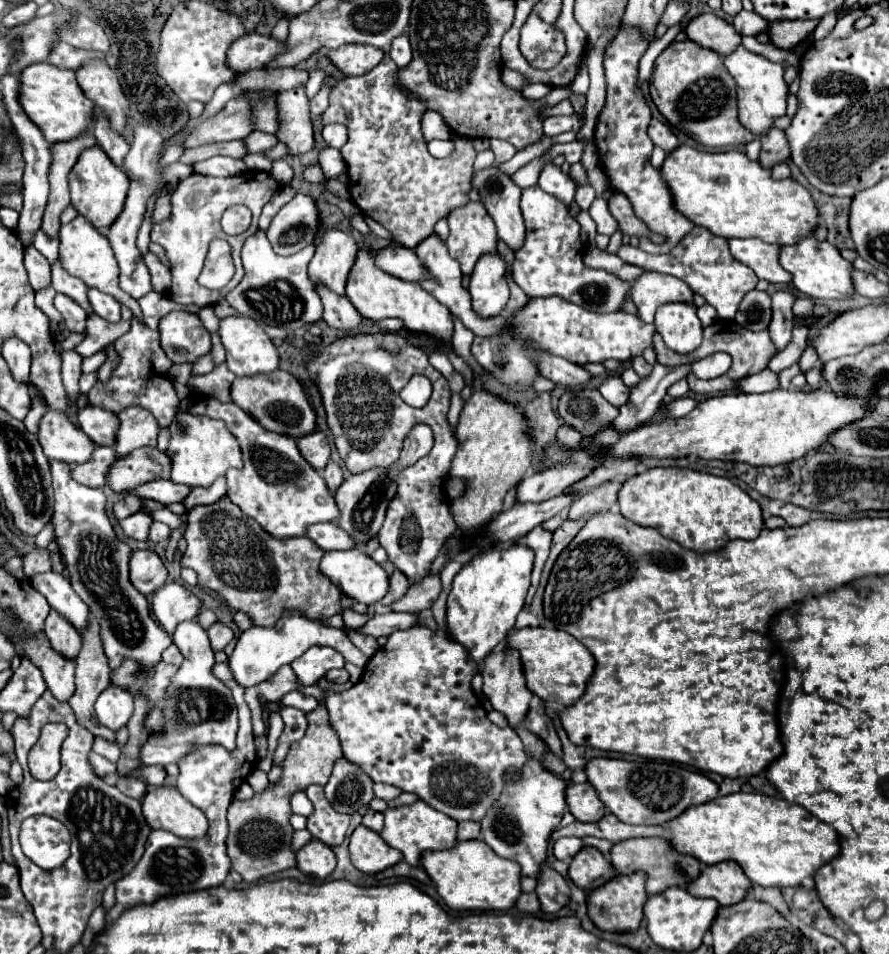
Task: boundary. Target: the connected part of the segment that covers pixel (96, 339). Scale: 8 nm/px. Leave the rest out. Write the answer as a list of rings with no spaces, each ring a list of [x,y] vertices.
[[[93,313],[87,317],[87,336],[75,350],[82,356],[88,357],[95,354],[109,343],[115,342],[131,327],[131,320],[121,321],[117,324],[109,323]]]

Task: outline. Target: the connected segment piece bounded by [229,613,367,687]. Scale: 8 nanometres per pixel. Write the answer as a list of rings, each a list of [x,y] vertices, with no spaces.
[[[283,613],[283,617],[277,621],[277,625],[273,629],[251,627],[241,633],[237,647],[235,647],[233,655],[229,657],[229,667],[231,667],[231,673],[237,681],[237,685],[255,687],[255,685],[263,683],[265,679],[269,679],[273,673],[277,673],[277,669],[281,665],[293,663],[297,657],[301,657],[301,653],[305,653],[313,645],[333,647],[339,653],[343,653],[345,661],[357,665],[357,667],[367,665],[367,657],[349,641],[349,637],[341,629],[327,627],[321,621],[309,621],[309,619],[301,617],[301,613]]]

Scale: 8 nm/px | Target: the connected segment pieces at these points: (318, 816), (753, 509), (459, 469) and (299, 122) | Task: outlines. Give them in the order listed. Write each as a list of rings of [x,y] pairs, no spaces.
[[[311,785],[307,789],[307,797],[313,801],[313,815],[307,819],[307,829],[315,839],[321,839],[323,843],[327,843],[329,847],[337,847],[341,845],[341,841],[345,839],[345,833],[349,829],[349,815],[341,815],[337,813],[329,801],[325,801],[323,795],[323,787],[319,785]]]
[[[653,467],[631,477],[619,491],[619,507],[629,521],[653,527],[685,549],[709,553],[731,539],[757,539],[763,529],[759,505],[735,483],[687,467]]]
[[[481,389],[475,391],[467,401],[459,417],[459,425],[455,429],[455,435],[459,439],[459,451],[451,465],[451,475],[467,479],[467,491],[463,497],[455,499],[451,503],[451,513],[455,517],[455,523],[461,529],[473,529],[473,525],[481,525],[481,521],[487,521],[487,517],[493,517],[493,513],[501,513],[503,497],[505,493],[515,487],[525,475],[531,473],[531,457],[533,457],[533,439],[529,437],[529,421],[523,415],[523,409],[517,405]]]
[[[293,87],[279,93],[277,107],[281,111],[281,127],[277,139],[287,145],[291,155],[301,155],[313,147],[313,127],[309,119],[309,99],[305,87]]]

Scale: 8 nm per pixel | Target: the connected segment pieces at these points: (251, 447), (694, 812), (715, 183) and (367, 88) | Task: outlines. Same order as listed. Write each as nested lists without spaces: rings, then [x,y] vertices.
[[[193,397],[189,407],[193,415],[207,415],[225,421],[227,429],[239,441],[243,453],[243,469],[227,473],[227,497],[273,537],[303,537],[311,523],[337,519],[337,505],[323,477],[299,453],[295,439],[267,431],[249,413],[235,403],[221,403],[215,397]]]
[[[733,793],[717,797],[715,801],[693,805],[669,821],[667,829],[671,833],[669,841],[679,853],[689,853],[705,865],[735,861],[741,865],[749,881],[761,887],[797,887],[805,877],[813,877],[825,861],[831,861],[839,853],[839,835],[829,825],[815,819],[799,805],[761,793]]]
[[[679,145],[665,157],[659,173],[671,191],[673,207],[695,225],[725,239],[757,237],[765,243],[793,245],[819,225],[817,207],[805,187],[793,179],[773,181],[771,171],[749,161],[743,151],[711,153]]]
[[[385,55],[385,59],[369,73],[340,80],[333,89],[329,101],[331,103],[327,111],[321,115],[321,123],[343,123],[349,127],[349,141],[343,145],[341,155],[347,163],[347,189],[351,201],[367,217],[389,229],[397,243],[405,247],[415,247],[419,241],[429,237],[429,233],[433,233],[435,223],[447,217],[447,213],[453,207],[469,203],[473,161],[477,155],[472,139],[455,137],[454,152],[445,159],[435,159],[429,155],[427,141],[421,133],[421,109],[425,109],[425,105],[421,105],[417,97],[405,93],[405,89],[397,85],[397,65],[393,65],[389,55]]]

